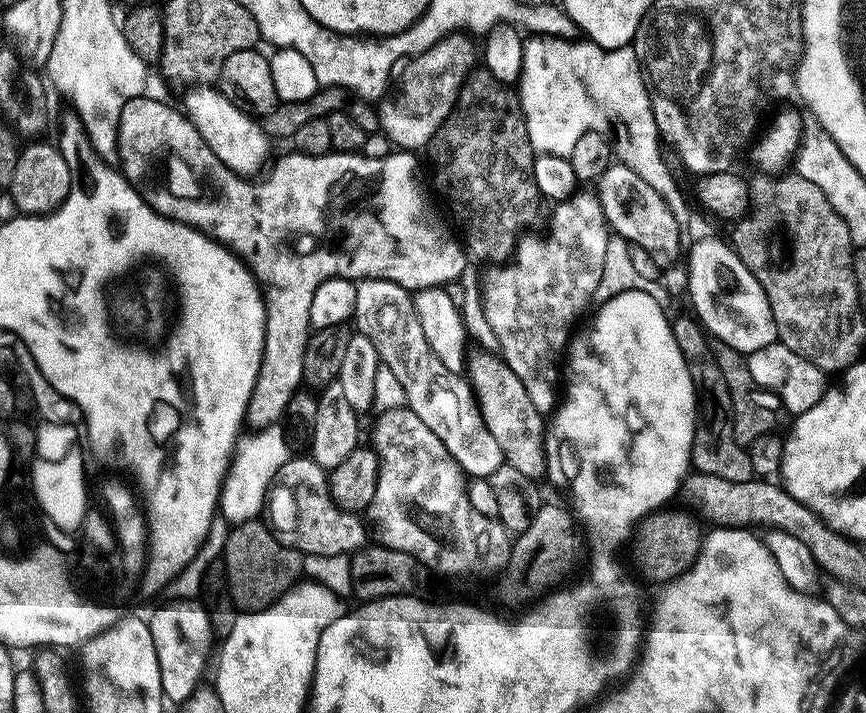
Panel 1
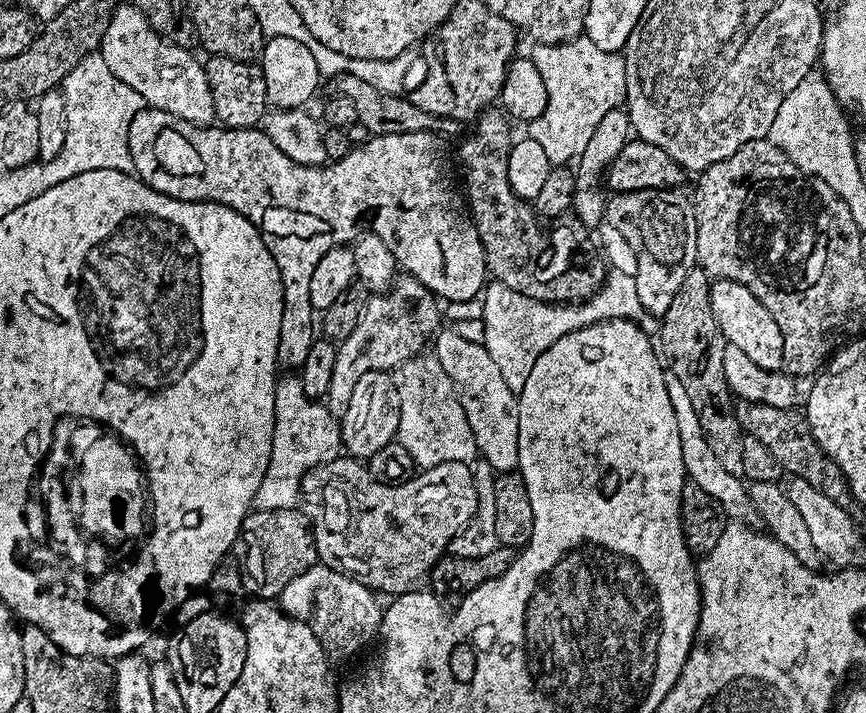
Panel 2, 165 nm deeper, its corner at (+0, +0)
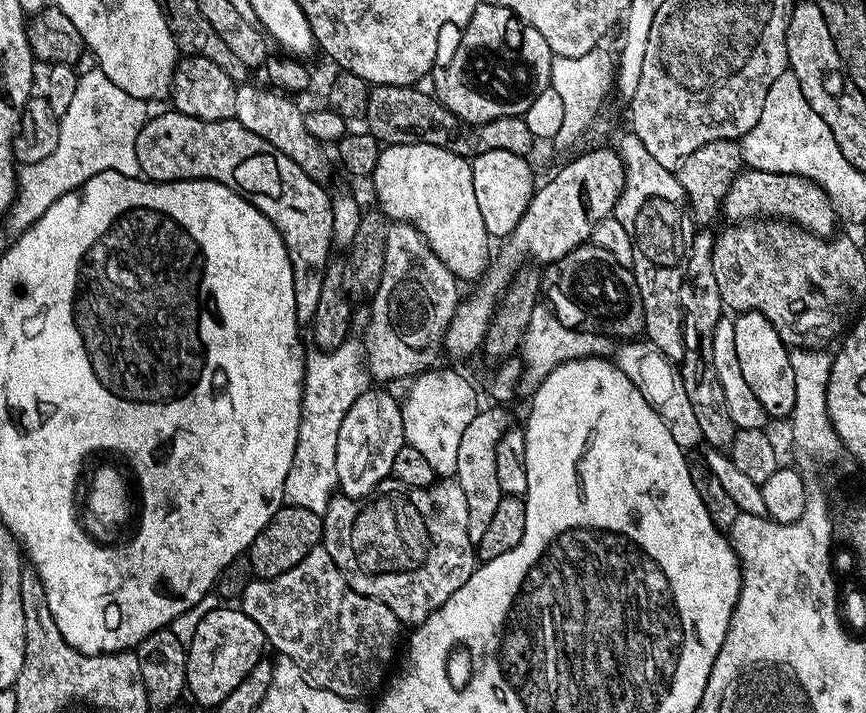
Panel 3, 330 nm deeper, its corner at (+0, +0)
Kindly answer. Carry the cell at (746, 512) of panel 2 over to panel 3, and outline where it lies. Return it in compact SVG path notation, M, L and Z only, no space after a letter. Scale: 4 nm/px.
M633 338L617 347L614 363L622 370L622 374L626 374L626 378L630 378L630 382L634 382L634 386L638 386L642 398L646 398L658 418L662 418L666 430L670 430L670 438L674 438L680 448L696 450L699 449L696 447L701 447L704 435L698 426L698 417L690 407L690 398L686 398L686 386L682 386L680 369L665 358L658 346L646 338Z

